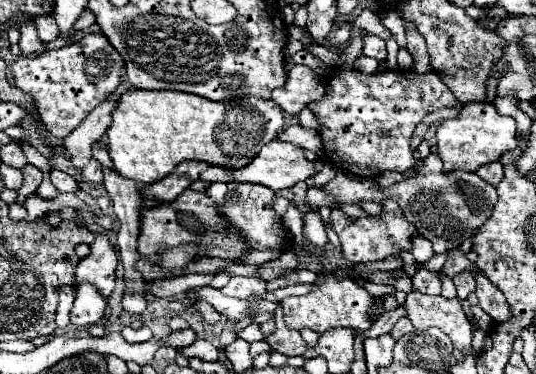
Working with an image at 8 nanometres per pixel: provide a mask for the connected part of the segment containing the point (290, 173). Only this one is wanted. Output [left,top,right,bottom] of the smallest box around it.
[223,139,315,191]

